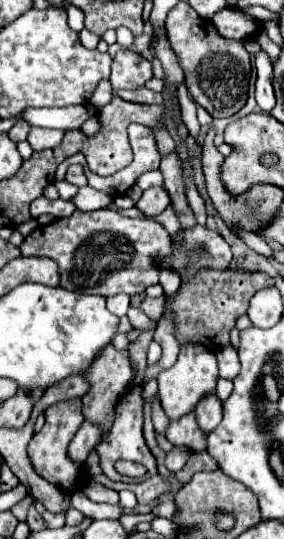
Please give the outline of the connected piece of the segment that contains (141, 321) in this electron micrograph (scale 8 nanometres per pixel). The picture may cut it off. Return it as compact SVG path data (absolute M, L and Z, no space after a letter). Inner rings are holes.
M134 306L128 308L128 318L130 318L132 326L134 326L134 328L140 328L140 330L148 330L150 326L156 326L154 320L146 318L146 314L144 314L140 308L134 308Z

